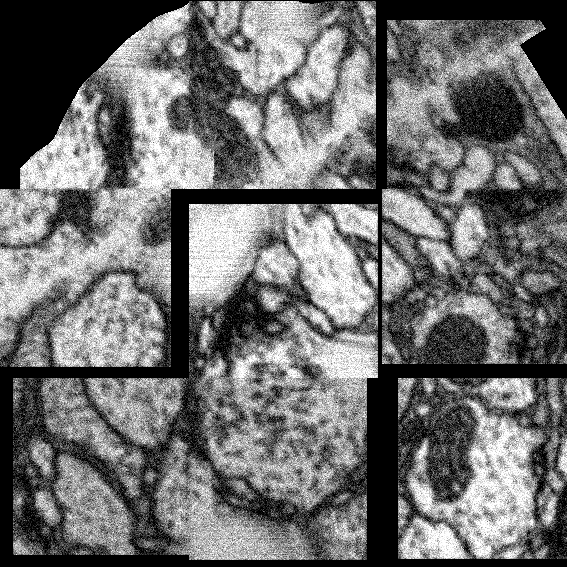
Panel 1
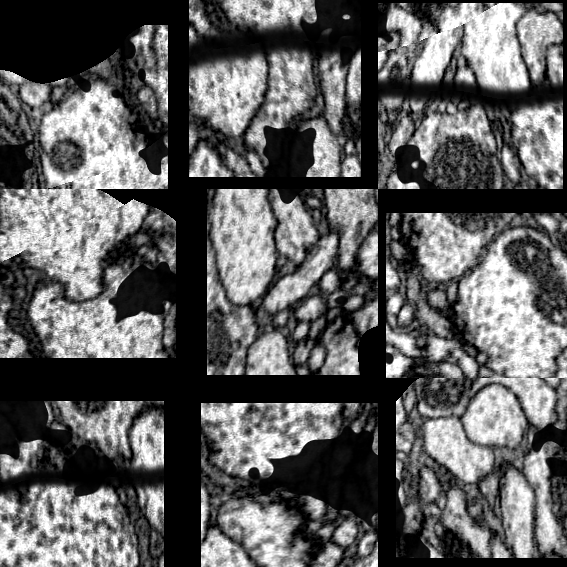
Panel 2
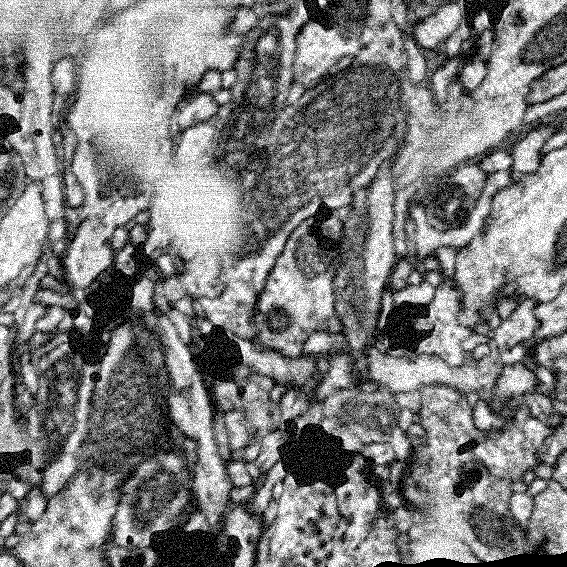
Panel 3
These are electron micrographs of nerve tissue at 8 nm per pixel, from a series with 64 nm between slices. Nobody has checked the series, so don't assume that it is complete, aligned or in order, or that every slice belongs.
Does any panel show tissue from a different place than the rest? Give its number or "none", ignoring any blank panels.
3

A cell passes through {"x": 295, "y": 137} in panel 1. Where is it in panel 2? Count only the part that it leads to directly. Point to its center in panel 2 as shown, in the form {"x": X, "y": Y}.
{"x": 517, "y": 502}

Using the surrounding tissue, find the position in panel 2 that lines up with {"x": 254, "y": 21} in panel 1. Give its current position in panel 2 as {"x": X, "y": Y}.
{"x": 512, "y": 413}

